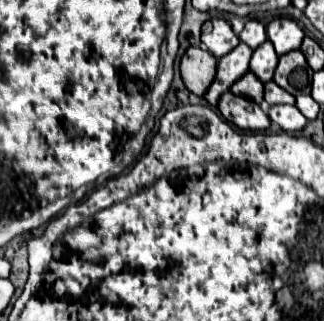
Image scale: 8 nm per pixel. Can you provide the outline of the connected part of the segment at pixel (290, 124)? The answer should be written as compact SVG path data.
M288 104L270 106L268 116L284 132L300 132L308 122L306 118L302 118L302 114L298 114L296 106L288 106Z

